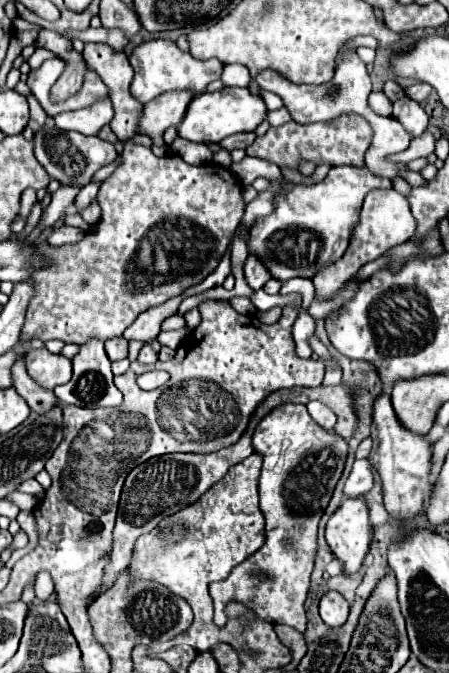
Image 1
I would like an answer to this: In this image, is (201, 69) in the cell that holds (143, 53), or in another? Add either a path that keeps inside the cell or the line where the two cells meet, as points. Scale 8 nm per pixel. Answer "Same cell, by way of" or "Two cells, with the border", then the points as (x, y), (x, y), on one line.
Same cell, by way of (181, 63)

